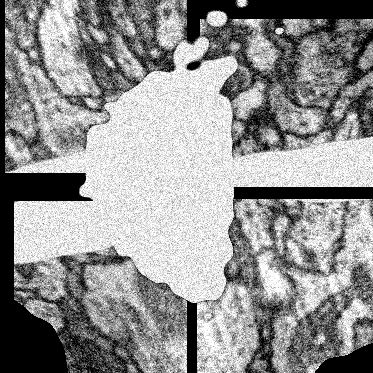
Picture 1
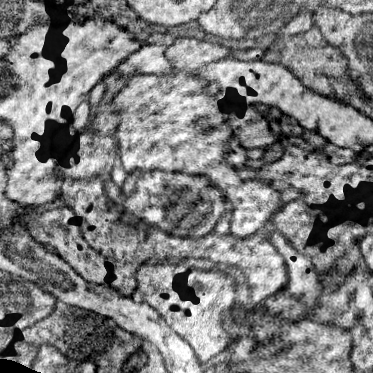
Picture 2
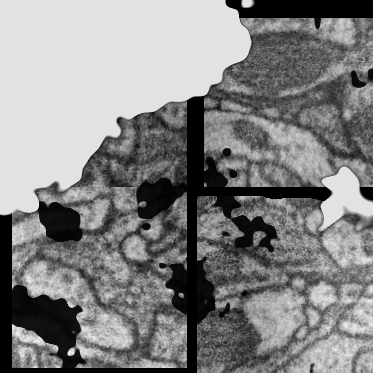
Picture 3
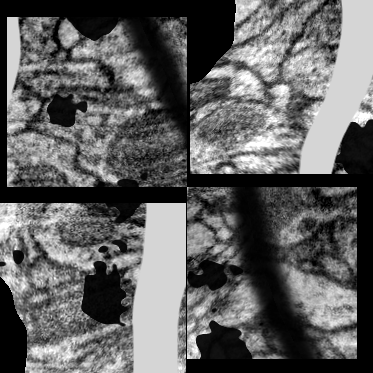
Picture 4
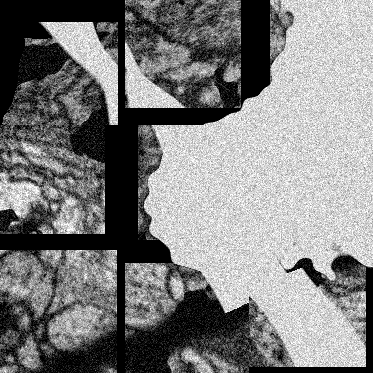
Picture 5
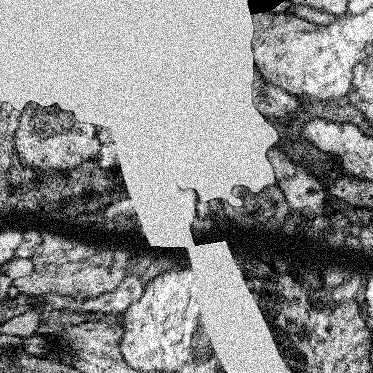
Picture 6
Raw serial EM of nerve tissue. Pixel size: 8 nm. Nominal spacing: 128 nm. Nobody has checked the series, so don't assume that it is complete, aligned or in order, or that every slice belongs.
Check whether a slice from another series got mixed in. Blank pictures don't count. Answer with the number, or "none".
none

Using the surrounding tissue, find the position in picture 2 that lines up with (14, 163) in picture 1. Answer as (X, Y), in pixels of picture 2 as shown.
(194, 1)

